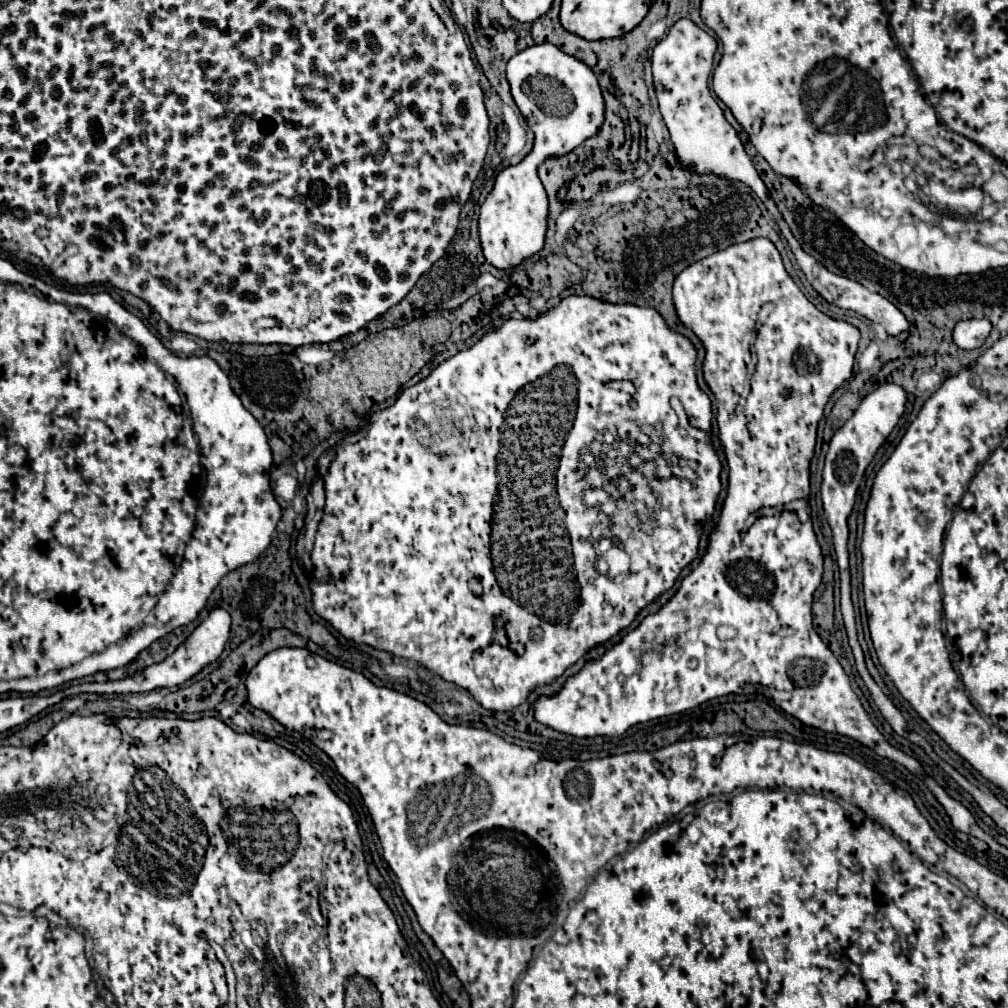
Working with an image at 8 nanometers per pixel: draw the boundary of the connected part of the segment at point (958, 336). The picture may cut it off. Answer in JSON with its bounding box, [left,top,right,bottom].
[954,319,992,349]

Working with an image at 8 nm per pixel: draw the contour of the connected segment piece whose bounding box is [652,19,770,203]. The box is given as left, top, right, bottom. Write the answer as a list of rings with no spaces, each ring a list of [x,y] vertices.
[[[690,19],[676,21],[668,35],[658,41],[652,53],[652,73],[660,113],[670,131],[670,141],[682,169],[696,175],[718,175],[732,181],[742,181],[766,203],[770,197],[764,181],[744,151],[736,129],[726,121],[724,111],[708,89],[716,47],[716,39]]]

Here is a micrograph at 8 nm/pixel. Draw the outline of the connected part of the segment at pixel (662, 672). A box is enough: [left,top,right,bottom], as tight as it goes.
[534,237,924,773]

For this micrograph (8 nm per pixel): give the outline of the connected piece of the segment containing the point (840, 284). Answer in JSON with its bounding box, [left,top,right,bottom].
[774,211,910,335]

